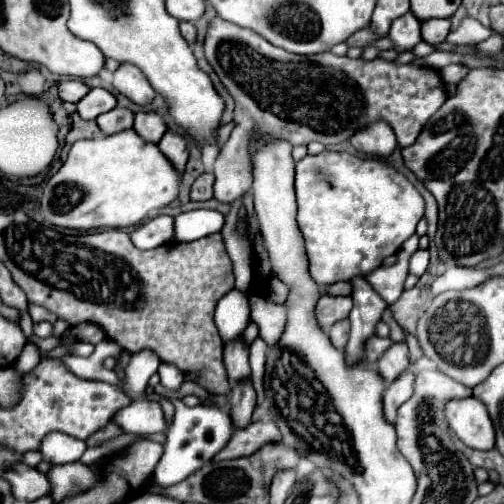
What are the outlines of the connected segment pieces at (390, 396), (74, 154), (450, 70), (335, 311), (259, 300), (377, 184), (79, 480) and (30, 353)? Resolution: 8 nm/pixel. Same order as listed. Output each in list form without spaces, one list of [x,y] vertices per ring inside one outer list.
[[[406,369],[398,379],[388,383],[384,391],[384,413],[390,423],[394,423],[396,407],[400,407],[400,403],[410,399],[412,387],[414,387],[414,373],[410,369]]]
[[[132,129],[120,131],[112,137],[104,139],[84,139],[76,141],[64,161],[64,165],[46,181],[40,213],[44,217],[44,225],[60,227],[60,229],[124,229],[140,225],[152,209],[160,209],[172,203],[178,195],[180,173],[170,165],[170,161],[162,155],[158,145],[144,143]]]
[[[448,65],[448,67],[440,69],[440,77],[446,83],[458,83],[466,73],[468,73],[468,67],[464,67],[464,65]]]
[[[324,295],[318,303],[316,315],[320,319],[320,327],[324,327],[328,331],[328,327],[332,327],[332,323],[348,317],[352,309],[352,299],[350,297],[328,297]]]
[[[250,293],[250,309],[252,309],[252,321],[260,329],[260,337],[272,345],[280,331],[284,329],[284,307],[270,301],[270,297],[260,293]]]
[[[350,153],[306,155],[296,163],[296,199],[298,225],[306,241],[310,275],[318,285],[350,281],[356,275],[368,275],[382,265],[382,259],[398,253],[400,245],[414,235],[416,223],[424,215],[424,199],[420,193],[382,159],[360,159]]]
[[[64,463],[64,465],[52,465],[46,473],[48,481],[52,483],[52,499],[62,501],[68,495],[86,491],[94,485],[96,475],[90,471],[90,467],[82,463]]]
[[[26,343],[21,355],[16,361],[18,371],[32,371],[40,362],[40,349],[34,343]]]

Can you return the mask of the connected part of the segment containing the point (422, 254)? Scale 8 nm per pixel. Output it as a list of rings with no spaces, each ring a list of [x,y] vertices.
[[[418,249],[412,255],[412,259],[410,259],[410,273],[416,275],[416,277],[420,277],[426,271],[426,267],[428,267],[428,251],[420,251]]]

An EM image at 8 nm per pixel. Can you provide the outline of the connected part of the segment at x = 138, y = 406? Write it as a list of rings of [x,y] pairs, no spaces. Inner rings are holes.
[[[136,399],[128,407],[116,411],[112,423],[116,423],[124,433],[132,435],[152,435],[166,431],[160,403],[148,399]]]

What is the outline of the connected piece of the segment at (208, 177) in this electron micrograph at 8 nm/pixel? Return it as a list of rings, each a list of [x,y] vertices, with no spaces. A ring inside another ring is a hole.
[[[202,173],[194,185],[192,185],[192,191],[190,191],[190,199],[192,201],[206,201],[206,199],[212,199],[212,187],[214,187],[214,175],[212,173]]]

